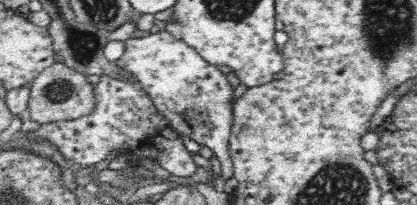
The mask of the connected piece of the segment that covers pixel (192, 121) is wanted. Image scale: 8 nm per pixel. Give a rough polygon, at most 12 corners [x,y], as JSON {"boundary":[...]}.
{"boundary":[[166,30],[134,35],[129,71],[173,130],[208,147],[225,181],[234,89]]}

